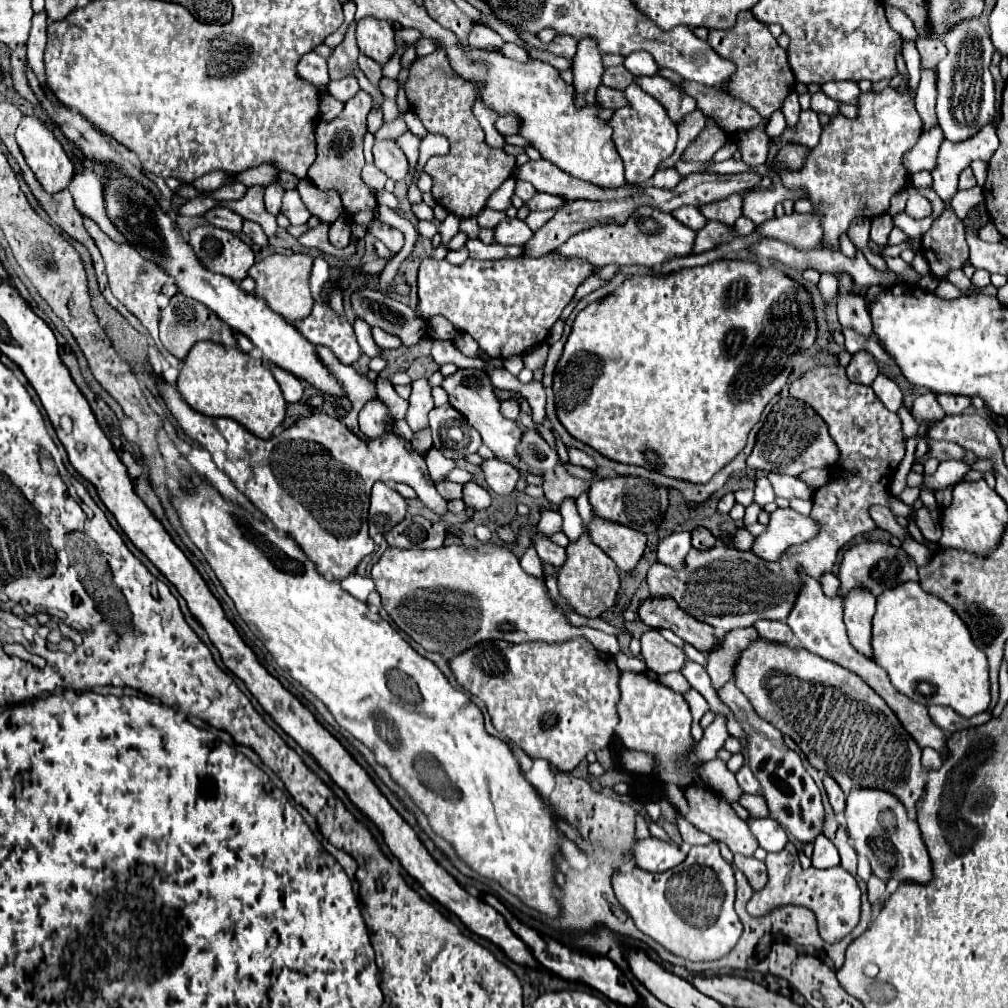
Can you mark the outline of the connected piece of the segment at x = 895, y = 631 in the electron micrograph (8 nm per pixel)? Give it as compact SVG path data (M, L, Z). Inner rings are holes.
M919 582L899 584L877 598L871 644L875 662L887 670L891 684L911 700L923 706L949 706L965 718L987 710L991 702L991 686L985 654L977 650L969 628L957 618L955 610L933 594L921 590ZM919 682L933 684L933 696L921 696L917 692Z

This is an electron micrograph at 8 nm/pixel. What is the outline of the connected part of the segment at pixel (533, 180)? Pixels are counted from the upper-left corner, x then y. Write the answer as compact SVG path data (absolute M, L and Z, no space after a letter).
M529 160L527 164L519 166L519 174L515 180L523 180L535 186L537 192L557 194L565 200L611 200L611 198L627 198L639 192L637 186L621 186L615 190L601 190L585 180L577 180L565 174L561 168L553 166L549 160Z

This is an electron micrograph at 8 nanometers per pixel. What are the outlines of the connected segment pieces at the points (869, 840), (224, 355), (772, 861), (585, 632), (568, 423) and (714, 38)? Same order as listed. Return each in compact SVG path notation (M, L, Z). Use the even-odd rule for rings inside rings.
M851 790L851 794L847 796L845 818L855 852L869 860L871 870L877 878L885 882L893 878L899 884L927 884L933 878L931 860L923 844L919 824L907 816L903 804L895 796L883 790Z
M197 342L183 362L177 380L177 392L199 414L223 416L239 422L257 438L271 438L273 430L285 418L285 400L273 374L261 360L237 348L225 348L215 342Z
M789 842L781 852L767 854L765 864L767 864L769 880L765 888L759 892L753 892L751 900L747 902L747 912L751 916L765 916L775 908L789 906L789 904L805 906L815 914L817 930L821 938L829 944L839 942L859 924L861 890L857 886L857 880L841 866L828 869L817 869L813 866L808 869L801 868L797 858L797 848L793 846L793 842Z
M483 544L479 548L465 548L465 546L443 546L437 550L401 550L401 548L387 548L385 554L371 570L371 578L381 594L381 604L391 616L391 620L417 644L421 644L427 652L437 652L443 658L453 658L473 644L485 640L509 640L513 644L519 642L563 642L577 636L585 636L597 650L615 656L619 651L617 637L600 630L591 630L587 626L575 628L571 626L561 612L551 606L547 596L547 588L541 580L529 576L521 566L517 556L505 546Z
M715 260L705 266L683 268L669 276L651 276L651 274L631 276L615 290L615 294L589 304L573 320L571 334L565 342L561 360L557 362L553 376L557 418L573 438L591 446L593 450L597 450L609 460L643 466L647 470L655 470L663 476L685 480L685 482L705 484L713 478L713 474L717 474L743 450L751 428L761 418L761 412L765 410L769 400L785 386L793 370L793 356L809 350L815 342L815 334L817 334L817 324L807 290L797 282L793 282L791 278L787 278L773 264L767 264L765 270L765 266L749 260Z
M745 10L737 16L737 26L733 30L711 30L707 40L717 54L737 64L737 72L725 82L729 94L751 104L763 118L769 118L775 110L781 108L785 96L795 86L795 76L787 62L787 52L777 44L767 24L755 20L755 16Z

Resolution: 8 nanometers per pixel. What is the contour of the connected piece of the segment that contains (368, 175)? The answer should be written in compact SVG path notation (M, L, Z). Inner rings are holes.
M365 164L365 168L363 168L363 180L367 182L367 186L373 192L379 192L379 190L383 190L387 176L385 176L385 172L379 172L375 164Z

